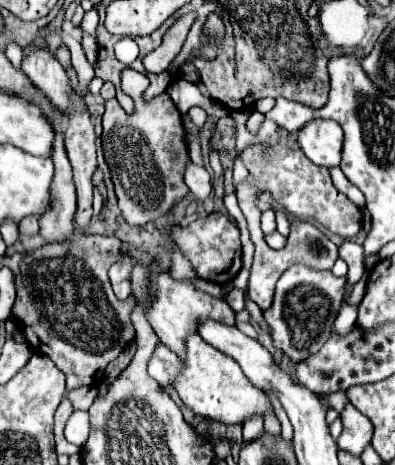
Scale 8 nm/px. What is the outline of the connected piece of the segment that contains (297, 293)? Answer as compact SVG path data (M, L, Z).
M294 264L282 274L276 286L274 304L264 310L264 320L270 326L274 346L280 348L292 362L300 362L310 354L316 354L330 336L334 318L342 306L344 284L346 278L336 278L330 272L304 264Z

